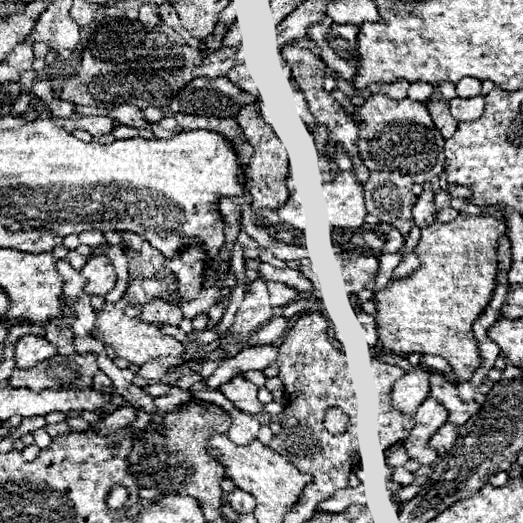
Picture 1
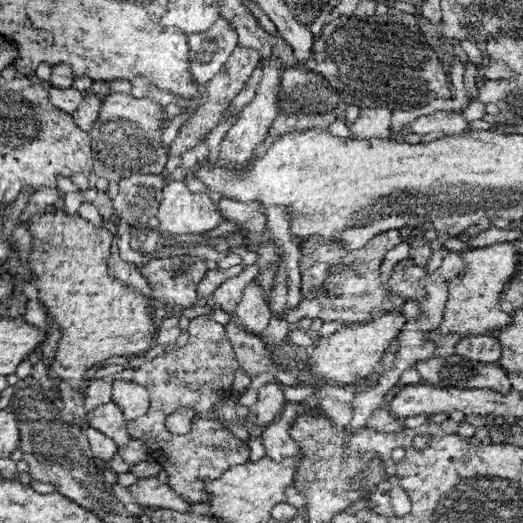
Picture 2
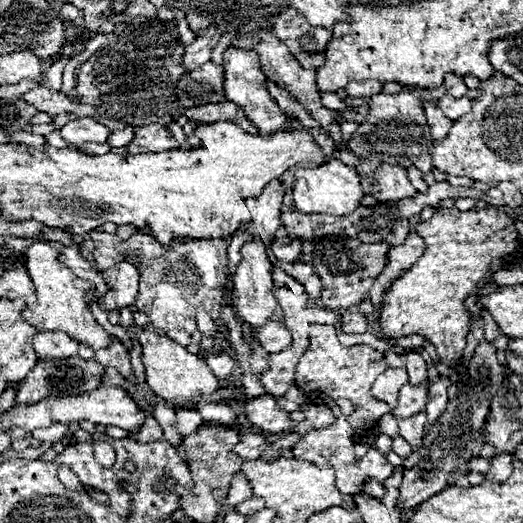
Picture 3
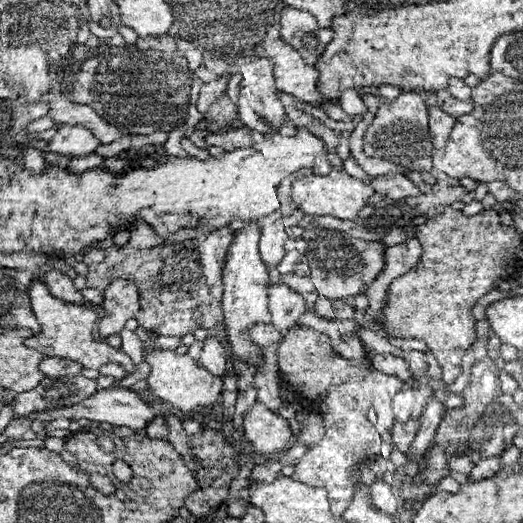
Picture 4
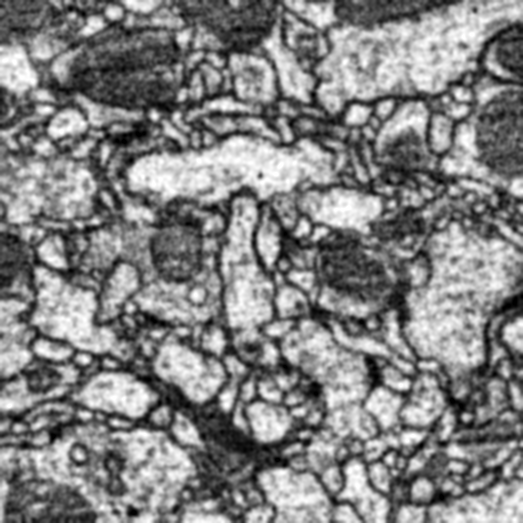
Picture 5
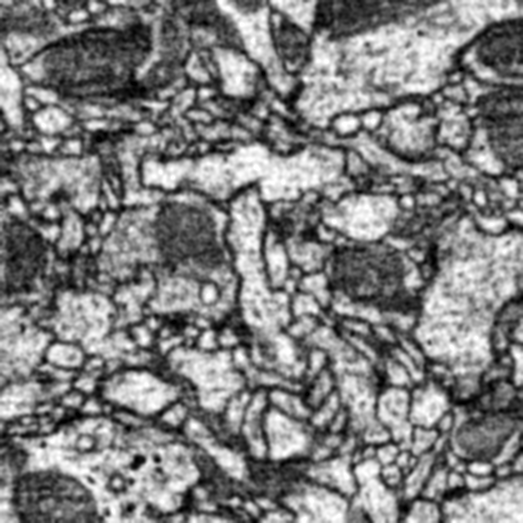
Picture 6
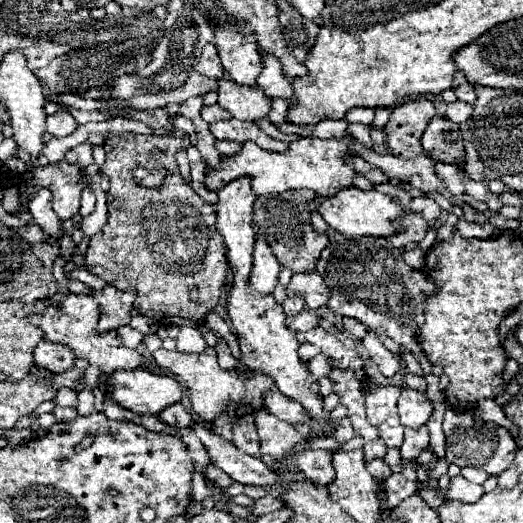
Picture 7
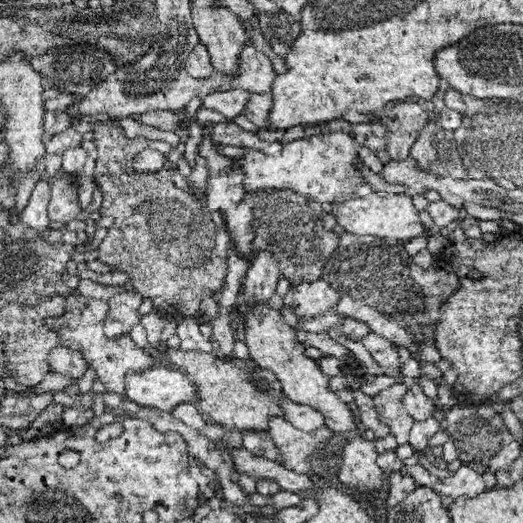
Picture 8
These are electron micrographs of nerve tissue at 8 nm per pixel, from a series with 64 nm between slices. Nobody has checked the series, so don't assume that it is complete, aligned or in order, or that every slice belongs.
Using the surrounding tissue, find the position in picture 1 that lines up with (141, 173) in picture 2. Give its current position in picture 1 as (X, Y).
(388, 170)

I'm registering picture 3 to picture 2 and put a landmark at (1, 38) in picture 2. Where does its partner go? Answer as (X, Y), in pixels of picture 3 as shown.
(509, 47)

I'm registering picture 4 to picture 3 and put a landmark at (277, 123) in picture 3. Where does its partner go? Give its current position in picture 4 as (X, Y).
(283, 128)

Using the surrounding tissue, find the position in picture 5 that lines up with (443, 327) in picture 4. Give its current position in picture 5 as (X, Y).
(451, 346)

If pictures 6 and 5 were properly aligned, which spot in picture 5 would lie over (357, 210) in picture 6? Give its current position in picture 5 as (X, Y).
(348, 205)

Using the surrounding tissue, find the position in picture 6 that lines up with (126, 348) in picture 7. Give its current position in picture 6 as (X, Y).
(139, 349)

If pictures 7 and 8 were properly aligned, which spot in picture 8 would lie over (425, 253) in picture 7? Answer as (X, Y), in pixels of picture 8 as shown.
(436, 252)

